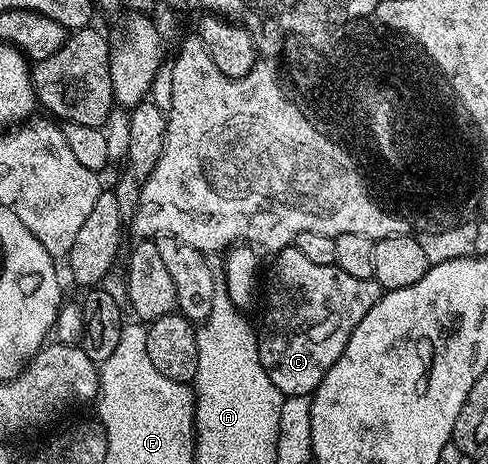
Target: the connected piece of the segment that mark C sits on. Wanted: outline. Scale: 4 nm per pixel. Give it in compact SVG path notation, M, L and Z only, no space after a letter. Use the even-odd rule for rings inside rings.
M296 244L285 249L276 250L273 266L269 269L269 278L264 278L265 314L261 317L261 329L257 333L257 350L263 363L263 371L267 371L267 379L275 383L275 387L285 397L309 397L319 387L319 383L331 371L331 367L343 355L347 343L351 339L351 331L363 323L363 315L375 307L381 298L382 288L373 279L355 279L355 275L347 275L338 265L320 265L311 263L297 249Z

